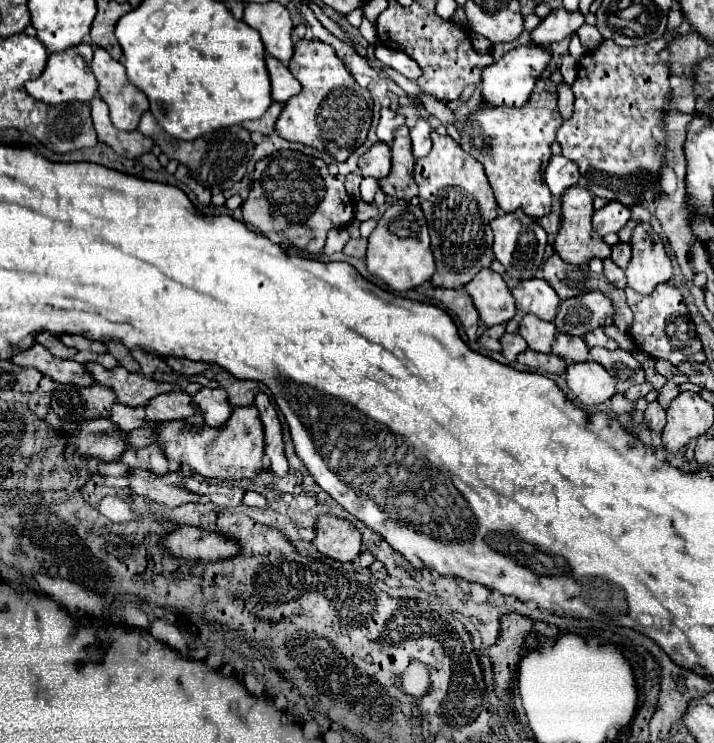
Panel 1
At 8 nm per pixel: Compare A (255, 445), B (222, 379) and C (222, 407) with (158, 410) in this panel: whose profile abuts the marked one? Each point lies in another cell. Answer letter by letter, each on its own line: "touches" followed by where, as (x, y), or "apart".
A: touches (165, 421)
B: apart
C: touches (195, 403)

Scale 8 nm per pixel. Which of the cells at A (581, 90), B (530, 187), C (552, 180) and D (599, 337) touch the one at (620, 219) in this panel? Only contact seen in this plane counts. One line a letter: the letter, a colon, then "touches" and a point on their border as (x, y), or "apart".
A: touches (620, 202)
B: apart
C: apart
D: apart

